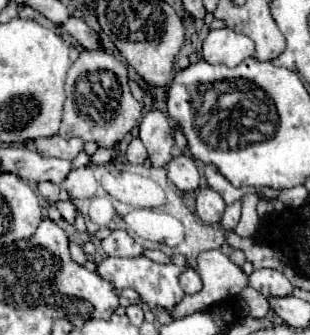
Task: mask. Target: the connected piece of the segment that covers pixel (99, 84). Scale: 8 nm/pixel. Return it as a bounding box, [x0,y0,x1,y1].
[59,51,141,147]

